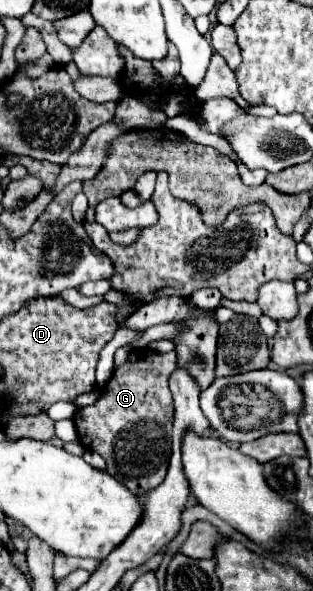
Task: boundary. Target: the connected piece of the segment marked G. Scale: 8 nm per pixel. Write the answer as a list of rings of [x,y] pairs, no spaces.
[[[152,352],[152,362],[128,358],[118,366],[102,388],[100,398],[76,410],[74,424],[86,450],[98,452],[106,460],[106,472],[122,482],[134,496],[148,494],[166,478],[172,450],[174,402],[168,390],[168,376],[176,368],[176,352]]]

